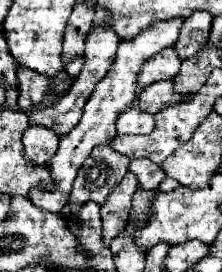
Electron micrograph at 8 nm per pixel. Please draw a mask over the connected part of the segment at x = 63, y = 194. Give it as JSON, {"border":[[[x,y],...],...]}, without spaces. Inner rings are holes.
{"border":[[[175,17],[175,19],[169,19],[169,21],[155,21],[153,25],[143,29],[137,37],[133,37],[133,41],[125,41],[125,39],[119,41],[117,57],[115,57],[111,69],[107,71],[107,75],[95,85],[95,91],[91,93],[89,101],[85,103],[81,121],[67,135],[61,135],[59,151],[47,161],[49,169],[53,169],[53,181],[57,181],[57,189],[53,189],[53,191],[35,189],[29,195],[29,199],[35,205],[41,205],[41,209],[49,209],[51,213],[61,213],[65,201],[69,199],[69,189],[71,189],[71,185],[73,185],[73,181],[77,177],[77,171],[83,165],[83,161],[89,157],[93,147],[111,143],[113,137],[117,135],[115,121],[135,101],[135,95],[137,95],[137,77],[139,77],[145,61],[149,61],[161,49],[175,45],[183,21],[185,21],[183,17]]]}

